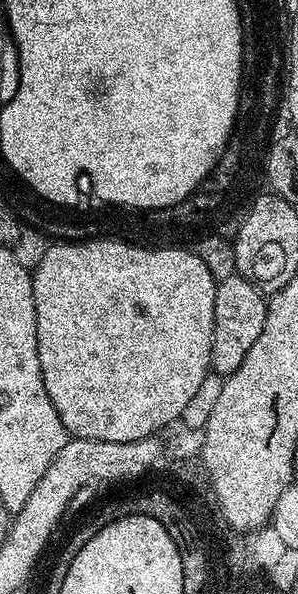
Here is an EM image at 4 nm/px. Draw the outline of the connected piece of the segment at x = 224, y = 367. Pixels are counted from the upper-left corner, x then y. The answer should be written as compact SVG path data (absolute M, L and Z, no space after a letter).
M232 275L220 280L215 293L215 321L213 322L213 340L211 341L210 368L224 377L235 373L247 357L247 349L255 345L259 333L263 333L266 296L249 279L242 275Z

